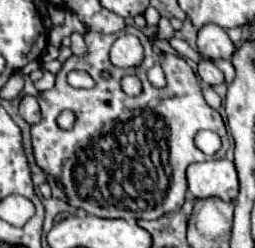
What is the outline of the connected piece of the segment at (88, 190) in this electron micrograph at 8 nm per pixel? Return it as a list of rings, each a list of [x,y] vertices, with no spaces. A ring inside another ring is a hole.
[[[125,27],[111,35],[89,31],[85,35],[85,43],[89,53],[85,57],[69,57],[57,73],[55,87],[41,91],[37,97],[43,113],[41,123],[31,127],[37,165],[61,183],[67,201],[73,207],[85,209],[95,217],[137,221],[159,219],[169,211],[179,211],[187,193],[187,167],[195,161],[225,157],[229,139],[221,115],[205,103],[193,69],[179,55],[163,55],[155,59],[157,55],[153,53],[151,41],[139,27]],[[125,33],[137,33],[145,47],[145,59],[135,69],[119,69],[109,61],[113,41]],[[157,61],[161,63],[167,79],[163,89],[153,87],[147,79],[147,71]],[[69,71],[89,73],[95,79],[95,87],[71,89],[67,83]],[[103,71],[109,73],[109,79],[103,77]],[[125,75],[137,75],[141,79],[141,95],[129,97],[121,89],[121,79]],[[63,109],[77,113],[77,121],[69,131],[59,129],[55,123]],[[159,123],[165,123],[165,127],[159,127]],[[201,129],[215,131],[223,141],[221,149],[213,157],[203,155],[193,145],[193,137]]]

